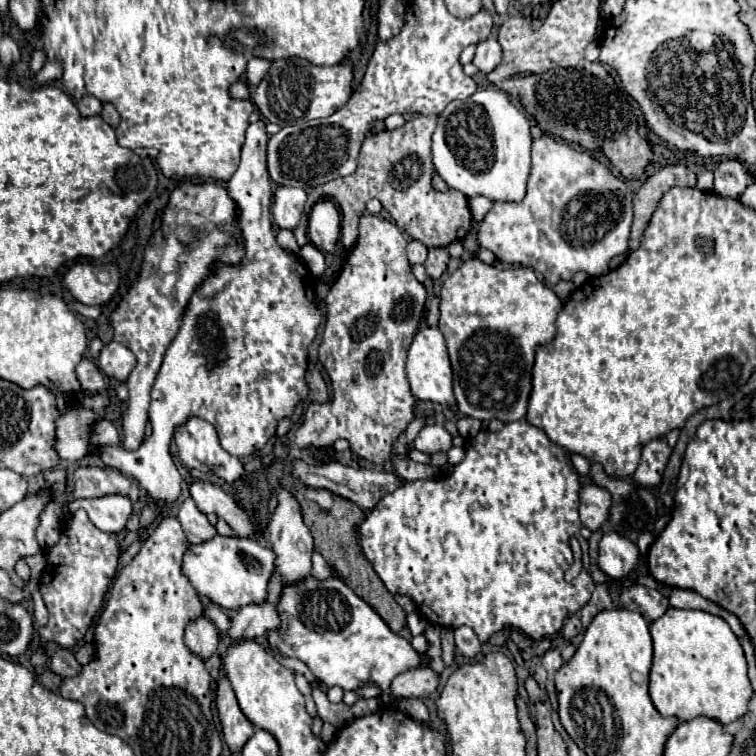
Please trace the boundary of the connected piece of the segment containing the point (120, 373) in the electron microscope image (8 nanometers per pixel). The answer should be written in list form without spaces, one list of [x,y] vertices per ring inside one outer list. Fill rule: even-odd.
[[[110,341],[108,345],[104,345],[98,357],[98,367],[106,375],[116,377],[118,381],[126,381],[134,365],[136,365],[136,357],[130,353],[130,349],[116,341]]]

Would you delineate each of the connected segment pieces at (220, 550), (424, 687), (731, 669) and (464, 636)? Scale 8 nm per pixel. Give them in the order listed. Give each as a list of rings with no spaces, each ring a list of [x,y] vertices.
[[[216,535],[202,545],[190,545],[188,553],[184,555],[182,569],[200,595],[206,595],[212,603],[234,611],[238,607],[268,599],[268,581],[274,573],[274,561],[276,553],[262,547],[254,539]]]
[[[428,665],[408,669],[392,681],[392,693],[398,699],[408,699],[408,697],[426,699],[438,689],[438,681],[440,681],[438,673],[434,673]]]
[[[672,607],[660,619],[650,623],[650,635],[652,635],[652,643],[654,643],[654,661],[652,661],[652,669],[650,669],[650,697],[652,697],[652,703],[660,715],[674,715],[674,717],[678,717],[678,721],[690,721],[694,717],[704,715],[704,717],[710,717],[714,721],[720,721],[722,725],[728,725],[728,723],[740,719],[748,711],[746,705],[754,693],[750,687],[750,681],[748,681],[748,665],[746,665],[744,651],[742,651],[738,637],[732,633],[730,625],[722,617],[716,617],[712,613],[706,613],[706,611],[688,611],[688,609],[674,609]]]
[[[458,627],[454,629],[456,637],[456,647],[466,655],[466,657],[476,657],[480,653],[480,641],[476,633],[470,627]]]

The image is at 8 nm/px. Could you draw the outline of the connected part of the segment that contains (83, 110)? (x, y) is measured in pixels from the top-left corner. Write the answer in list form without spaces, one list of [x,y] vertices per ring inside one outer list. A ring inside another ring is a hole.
[[[92,95],[82,97],[76,105],[78,105],[82,117],[94,117],[94,115],[100,115],[102,113],[102,103],[96,97],[92,97]]]

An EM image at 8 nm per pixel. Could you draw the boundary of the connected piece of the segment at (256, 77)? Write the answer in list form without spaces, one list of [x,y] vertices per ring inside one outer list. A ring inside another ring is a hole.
[[[254,57],[248,61],[248,67],[246,67],[246,75],[248,75],[248,83],[250,85],[258,85],[262,81],[262,77],[268,73],[270,69],[270,61],[268,59],[260,59],[260,57]]]

